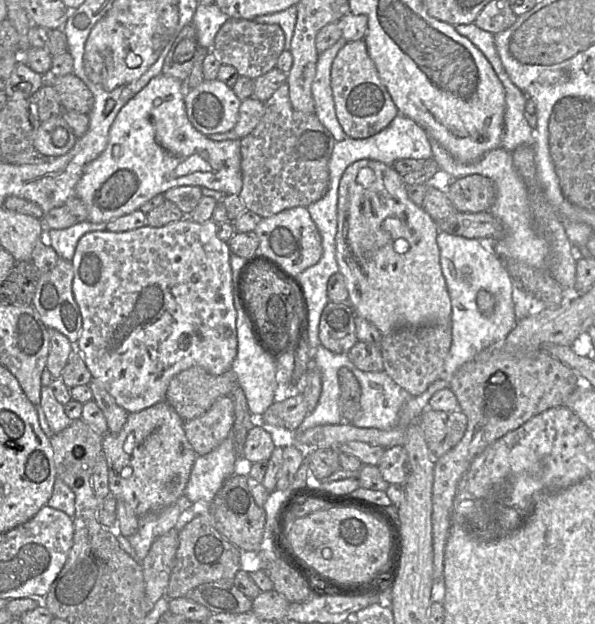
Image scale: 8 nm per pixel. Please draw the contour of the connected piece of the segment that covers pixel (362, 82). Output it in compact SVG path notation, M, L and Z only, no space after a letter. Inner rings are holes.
M364 39L347 42L339 50L331 67L331 87L337 119L349 138L369 138L400 114L379 77Z

